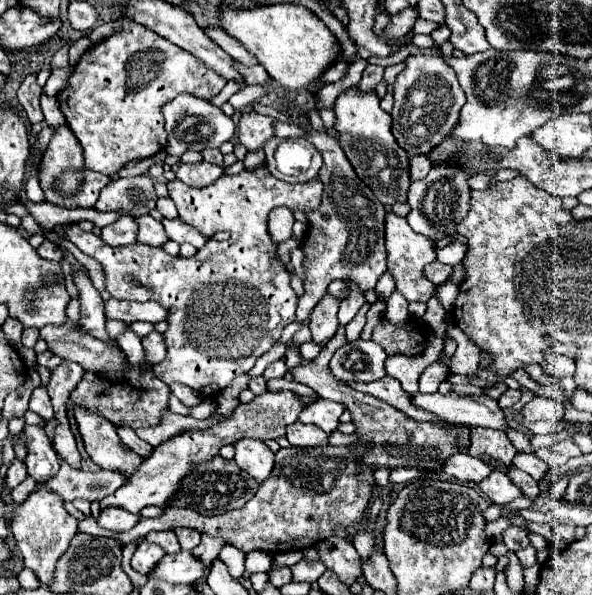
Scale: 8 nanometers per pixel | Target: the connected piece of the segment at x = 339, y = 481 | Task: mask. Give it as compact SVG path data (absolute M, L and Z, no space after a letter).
M357 442L351 446L331 446L321 444L315 448L281 448L275 454L273 474L263 482L259 492L239 510L231 510L221 516L201 516L189 508L167 506L161 518L143 518L135 528L127 532L115 533L98 526L92 516L78 520L78 531L96 537L104 536L127 542L145 538L153 530L173 530L177 526L195 528L201 534L221 536L229 540L235 548L243 552L265 550L281 554L287 550L303 550L313 544L331 538L337 526L345 530L363 522L369 502L373 498L375 468L363 462L365 444Z

